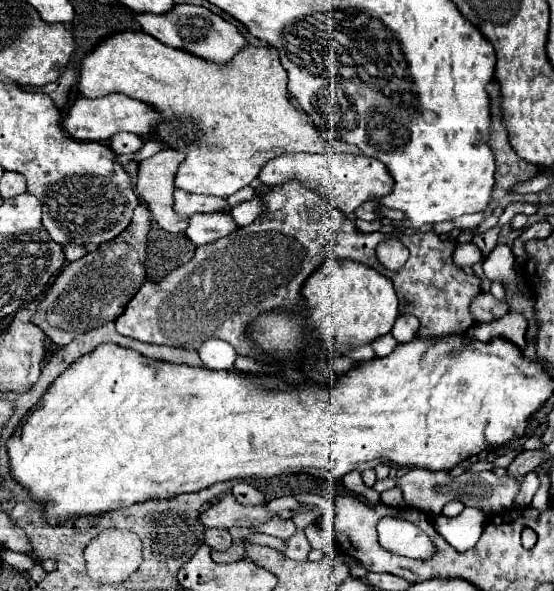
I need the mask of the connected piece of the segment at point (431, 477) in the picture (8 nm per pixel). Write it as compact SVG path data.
M410 469L404 477L394 477L394 479L386 477L386 479L376 481L374 489L378 493L382 493L382 491L388 491L392 487L400 487L402 495L404 495L404 503L408 507L420 509L420 511L434 517L452 499L460 499L460 501L464 501L464 505L476 507L476 509L480 509L484 513L504 513L504 511L514 507L514 497L518 495L520 485L522 485L520 477L518 479L508 477L508 475L496 477L492 471L480 471L480 473L466 473L464 471L460 477L450 477L444 471L432 473L432 471L426 471L426 469Z

